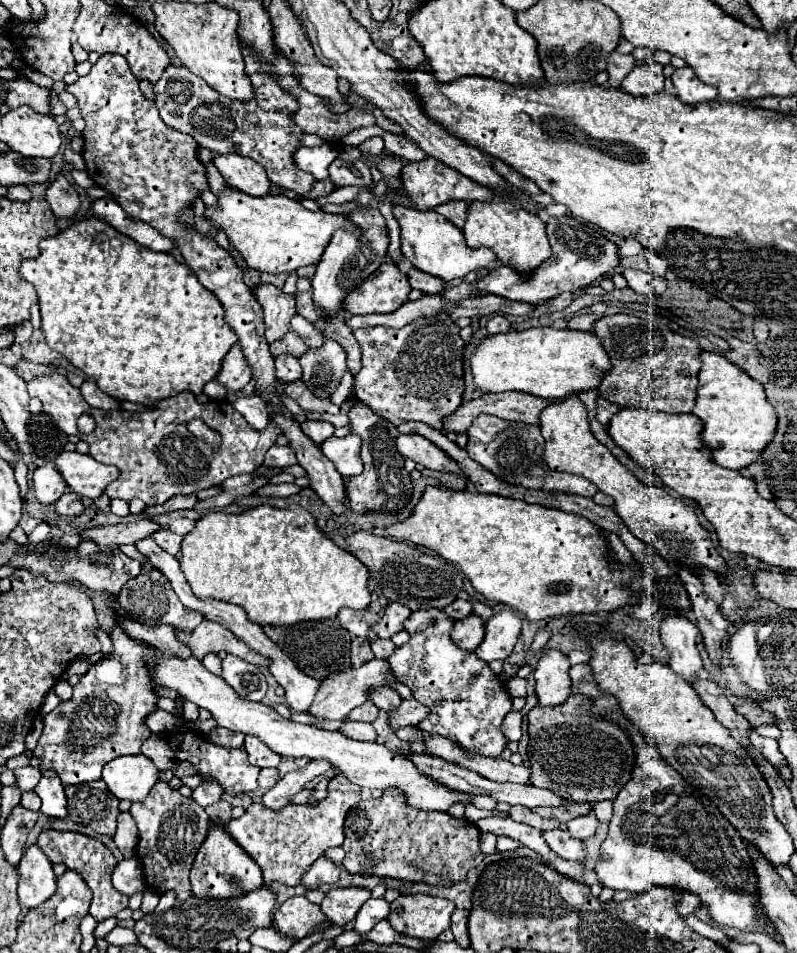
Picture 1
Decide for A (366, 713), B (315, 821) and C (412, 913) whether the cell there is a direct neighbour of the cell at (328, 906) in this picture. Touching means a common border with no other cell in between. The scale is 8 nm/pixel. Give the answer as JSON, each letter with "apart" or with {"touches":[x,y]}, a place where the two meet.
{"A":"apart","B":"apart","C":"apart"}

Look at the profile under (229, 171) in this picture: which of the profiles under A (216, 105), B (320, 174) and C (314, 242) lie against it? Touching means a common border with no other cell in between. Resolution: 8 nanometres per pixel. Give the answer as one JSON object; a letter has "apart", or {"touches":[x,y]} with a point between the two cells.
{"A":{"touches":[250,158]},"B":"apart","C":{"touches":[249,194]}}

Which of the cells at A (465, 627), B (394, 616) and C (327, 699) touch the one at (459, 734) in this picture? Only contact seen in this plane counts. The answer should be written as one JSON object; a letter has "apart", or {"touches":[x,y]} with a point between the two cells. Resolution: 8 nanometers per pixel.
{"A":{"touches":[454,642]},"B":{"touches":[405,620]},"C":{"touches":[392,670]}}

